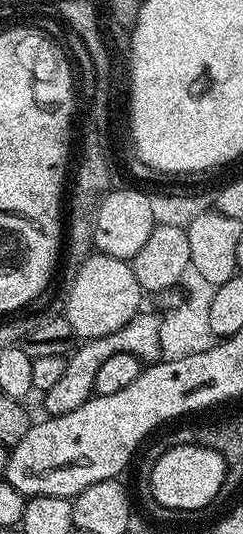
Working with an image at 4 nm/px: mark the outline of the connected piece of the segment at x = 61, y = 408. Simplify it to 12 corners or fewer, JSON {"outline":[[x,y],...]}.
{"outline":[[134,315],[117,333],[80,342],[42,392],[48,416],[92,398],[97,369],[117,353],[160,358],[160,316]]}

